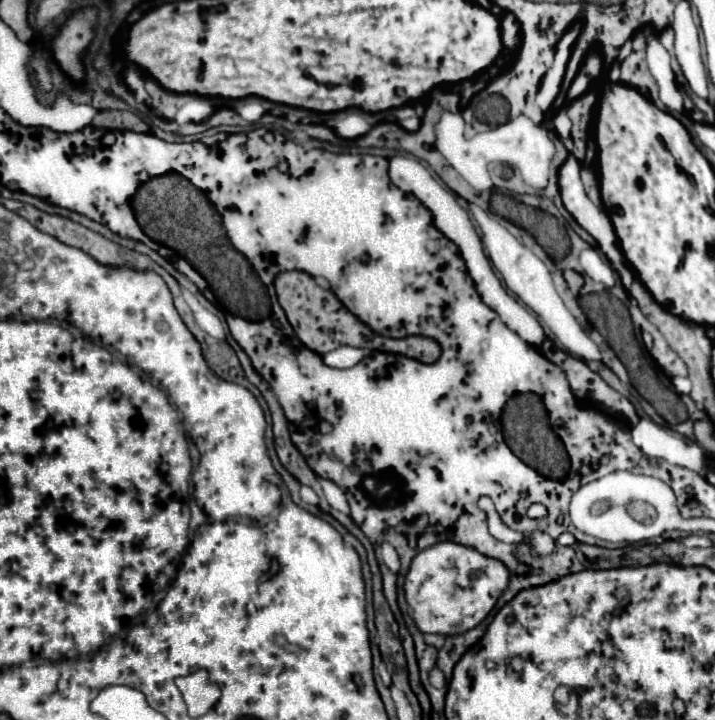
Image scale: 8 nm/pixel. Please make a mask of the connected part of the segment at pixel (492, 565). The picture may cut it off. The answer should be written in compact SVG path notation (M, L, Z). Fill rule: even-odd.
M439 542L413 558L409 574L405 576L405 598L421 632L445 636L463 634L491 612L497 598L507 588L507 582L509 570L503 562L455 542Z

